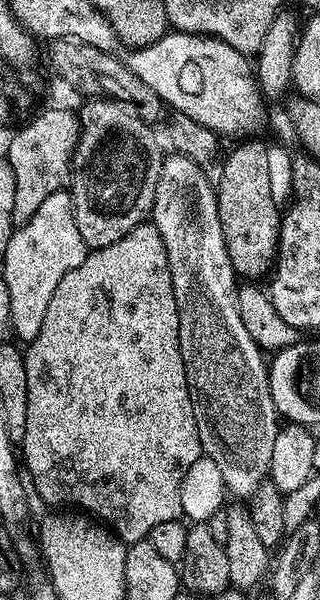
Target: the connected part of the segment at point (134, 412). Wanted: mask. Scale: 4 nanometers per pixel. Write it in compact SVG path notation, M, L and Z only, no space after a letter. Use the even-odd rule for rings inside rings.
M147 220L132 228L132 232L116 240L116 244L108 244L99 250L91 249L84 264L80 264L80 268L72 268L72 272L68 272L68 276L64 276L64 280L56 284L56 292L52 292L52 301L48 303L48 312L44 312L44 324L40 324L40 336L36 336L36 340L30 342L24 350L28 372L28 404L24 436L20 443L21 461L31 472L36 491L47 507L77 508L105 524L126 544L149 539L156 524L165 524L168 520L183 517L181 486L189 468L203 453L179 336L180 316L176 292L172 286L168 252L164 246L164 236L160 236L160 228L156 228L153 221Z

